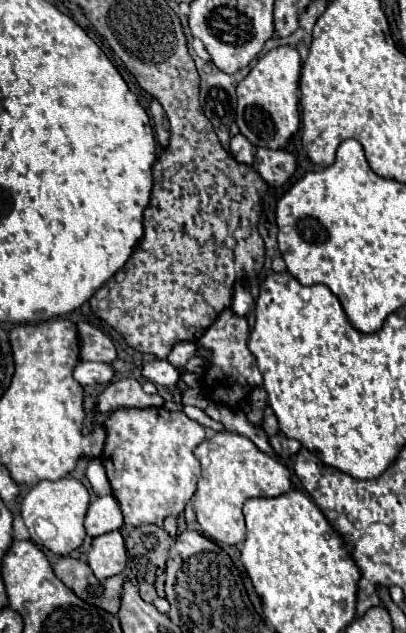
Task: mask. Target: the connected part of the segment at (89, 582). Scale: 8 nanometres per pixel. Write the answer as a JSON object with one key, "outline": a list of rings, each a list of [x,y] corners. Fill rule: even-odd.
{"outline":[[[64,556],[54,562],[54,574],[84,602],[108,610],[110,614],[118,614],[124,576],[112,576],[102,582],[92,574],[86,562],[74,560],[70,556]]]}

